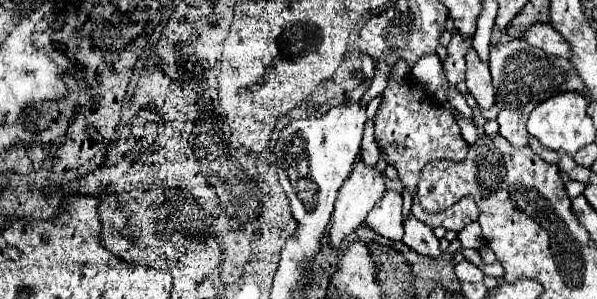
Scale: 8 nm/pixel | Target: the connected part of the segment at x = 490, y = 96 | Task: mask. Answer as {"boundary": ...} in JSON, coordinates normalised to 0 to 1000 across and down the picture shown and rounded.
{"boundary":[[[786,164],[782,191],[782,298],[792,311],[792,324],[799,331],[799,351],[806,365],[819,365],[829,338],[829,304],[822,284],[822,251],[819,251],[819,224],[812,204],[806,204],[799,191],[796,164]]]}

